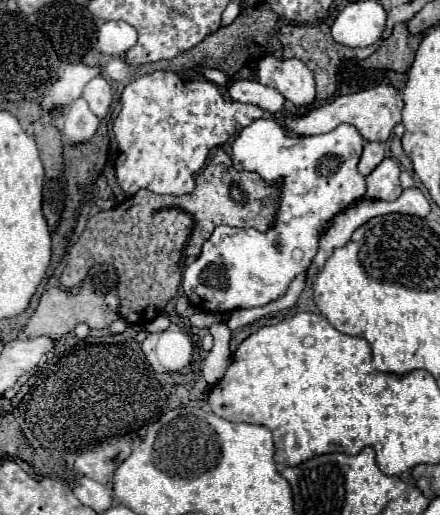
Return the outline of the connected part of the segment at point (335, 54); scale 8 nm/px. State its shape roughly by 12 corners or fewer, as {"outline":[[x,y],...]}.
{"outline":[[289,24],[278,38],[283,57],[313,71],[317,99],[337,91],[347,57],[367,59],[377,45],[351,49],[333,41],[331,29]]}

